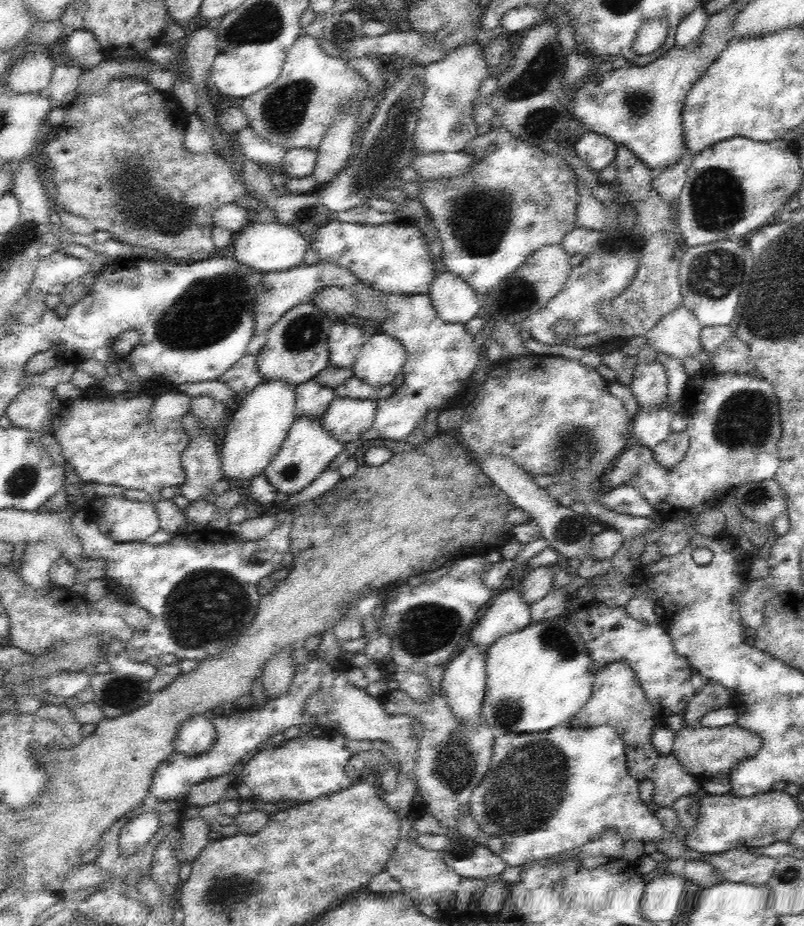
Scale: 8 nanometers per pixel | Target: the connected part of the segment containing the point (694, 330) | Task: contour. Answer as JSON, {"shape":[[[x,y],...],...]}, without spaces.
{"shape":[[[682,306],[662,316],[646,338],[657,353],[664,353],[683,362],[687,356],[695,356],[702,351],[700,347],[702,328],[697,317]]]}

